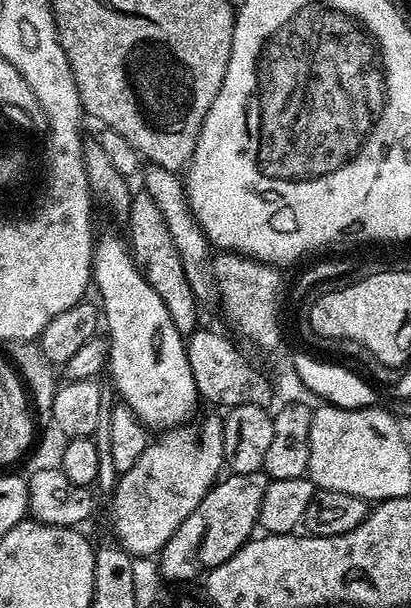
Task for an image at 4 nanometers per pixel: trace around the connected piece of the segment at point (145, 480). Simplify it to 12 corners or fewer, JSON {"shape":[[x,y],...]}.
{"shape":[[224,420],[163,432],[111,492],[115,542],[155,556],[221,478]]}

